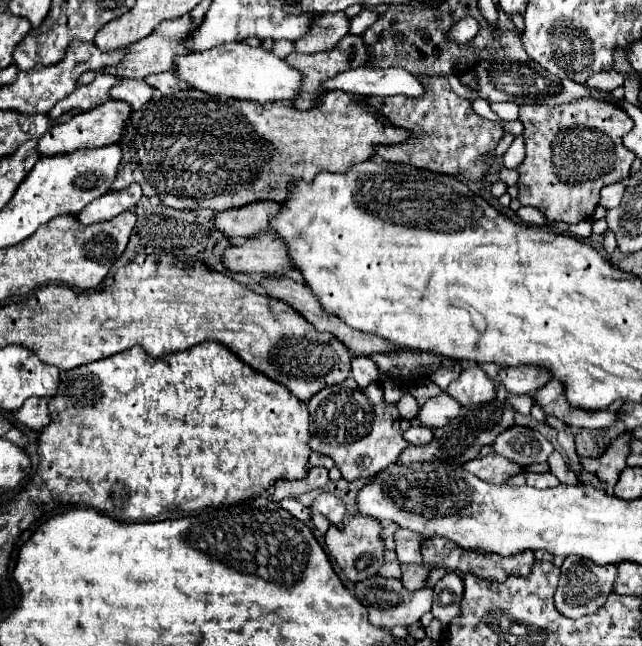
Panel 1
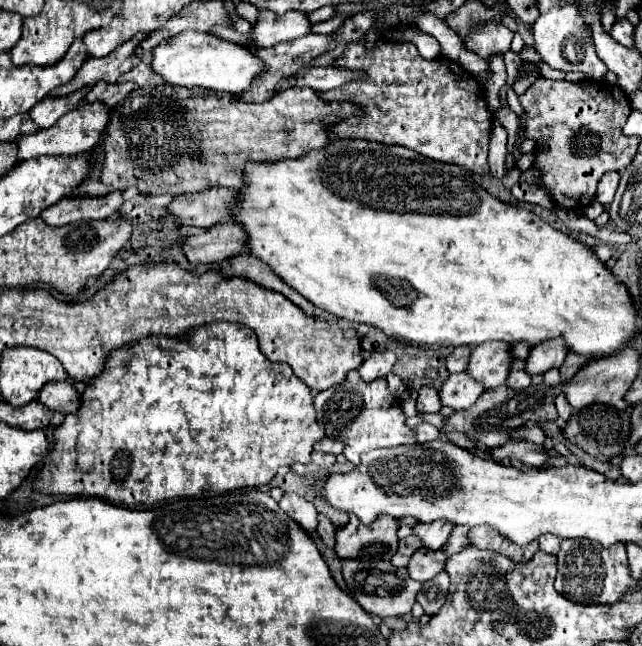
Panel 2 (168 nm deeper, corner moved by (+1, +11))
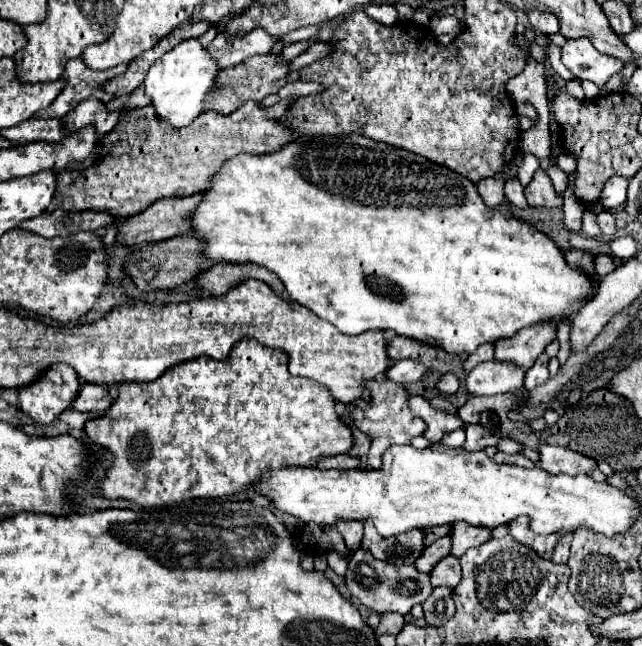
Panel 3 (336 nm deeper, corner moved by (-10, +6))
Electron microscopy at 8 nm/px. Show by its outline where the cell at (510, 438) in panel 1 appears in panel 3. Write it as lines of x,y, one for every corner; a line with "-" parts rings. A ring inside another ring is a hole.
468,425
466,427
466,441
464,441
464,449
468,451
482,451
490,445
496,445
500,441
500,431
490,431
482,425

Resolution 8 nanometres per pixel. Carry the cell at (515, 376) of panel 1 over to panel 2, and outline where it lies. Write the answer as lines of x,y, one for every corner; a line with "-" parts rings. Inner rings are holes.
545,340
541,344
535,344
529,358
527,358
527,372
533,374
543,374
549,368
559,368
569,352
569,346
565,340

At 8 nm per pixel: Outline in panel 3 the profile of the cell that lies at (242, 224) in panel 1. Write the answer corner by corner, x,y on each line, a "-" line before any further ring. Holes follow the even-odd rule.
202,193
190,195
190,197
168,197
168,199
160,199
154,205
150,205
146,211
128,217
120,225
118,239
124,245
142,245
142,243
156,243
156,241
170,239
170,237
176,237
176,235
192,233
192,219
190,219
190,215
194,213
194,209
196,209
196,205
200,201
202,201

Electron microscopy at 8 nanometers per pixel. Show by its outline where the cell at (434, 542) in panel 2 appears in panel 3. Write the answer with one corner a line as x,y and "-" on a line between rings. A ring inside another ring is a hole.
456,521
450,525
450,537
452,537
452,555
460,557
468,549
482,545
492,537
492,529
484,527
474,527
464,521

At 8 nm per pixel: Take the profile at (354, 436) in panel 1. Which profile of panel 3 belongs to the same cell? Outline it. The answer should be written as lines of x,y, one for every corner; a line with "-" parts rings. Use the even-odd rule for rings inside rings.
366,381
364,389
368,391
370,399
360,399
360,401
352,401
348,405
344,405
344,413
340,415
340,421
354,421
354,427
358,431
362,431
364,435
368,435
370,439
370,451
368,451
368,467
370,469
378,469
380,467
380,459
384,455
384,451
390,445
408,445
416,435
422,435
426,431
426,423
416,417
408,405
408,393
404,389
404,385
394,383
394,381

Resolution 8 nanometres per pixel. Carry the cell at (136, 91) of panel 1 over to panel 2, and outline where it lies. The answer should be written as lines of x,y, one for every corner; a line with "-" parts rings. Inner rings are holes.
95,84
87,96
83,98
81,104
93,104
93,102
101,102
107,108
117,106
125,96
129,96
129,92
133,92
133,84

